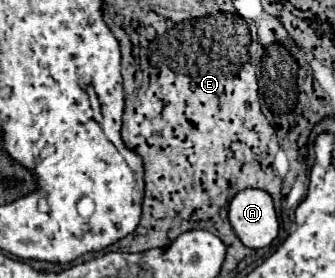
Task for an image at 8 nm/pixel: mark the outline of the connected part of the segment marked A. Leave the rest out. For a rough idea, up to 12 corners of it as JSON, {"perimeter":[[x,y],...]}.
{"perimeter":[[240,191],[228,217],[250,249],[270,245],[280,229],[272,197]]}

